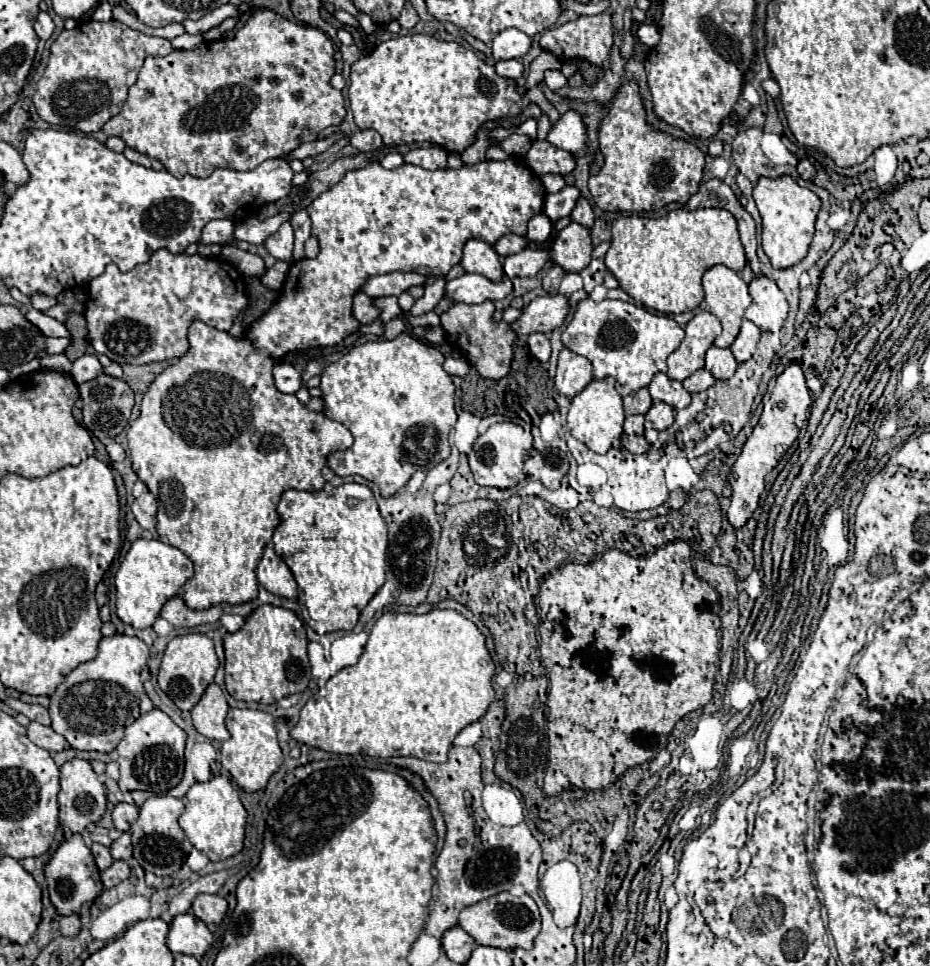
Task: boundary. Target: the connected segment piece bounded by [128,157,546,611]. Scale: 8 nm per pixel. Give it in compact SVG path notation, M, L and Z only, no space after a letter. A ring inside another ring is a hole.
M508 157L506 161L488 161L486 159L486 161L480 161L474 165L462 165L460 169L436 169L436 171L428 171L428 169L408 165L408 163L404 163L398 169L388 171L378 161L372 161L370 165L366 165L362 169L348 171L340 183L336 183L330 191L322 193L308 207L308 213L312 217L312 235L318 237L318 241L320 241L320 253L316 259L302 259L302 261L292 263L290 273L286 277L286 283L280 289L278 303L268 313L264 313L250 327L250 331L244 333L242 339L234 339L226 331L218 331L214 327L208 327L202 321L194 321L190 325L190 331L188 331L190 349L188 349L188 353L184 357L180 357L178 363L166 367L154 379L150 389L144 393L140 417L136 421L132 421L128 427L128 447L130 447L132 469L146 483L146 487L152 491L152 495L158 501L156 531L158 531L160 539L168 539L172 547L178 547L180 551L184 551L194 563L194 577L188 579L184 585L184 597L182 599L184 599L186 607L202 611L202 609L210 609L210 607L220 605L220 603L238 605L238 603L254 601L258 597L258 579L256 579L254 567L258 565L258 559L262 557L264 547L270 543L272 533L280 523L278 513L276 513L276 505L278 505L282 493L288 489L320 491L326 483L322 477L322 467L326 465L326 455L330 455L338 449L346 449L352 443L352 435L342 423L336 423L332 419L326 419L322 413L314 413L314 411L306 409L306 405L302 405L296 399L296 395L282 395L274 387L274 377L272 377L274 363L278 363L288 351L300 351L300 349L310 349L310 347L332 347L332 345L342 343L344 337L356 333L360 323L352 317L352 299L358 293L358 287L362 287L362 279L368 279L370 275L384 275L390 271L412 271L418 275L436 275L436 277L446 275L456 263L460 263L462 247L468 239L480 239L484 243L494 245L502 235L508 235L508 233L524 237L526 235L526 223L534 215L542 213L544 197L546 197L546 189L542 185L540 177L530 167L526 167L520 157L516 157L516 159Z

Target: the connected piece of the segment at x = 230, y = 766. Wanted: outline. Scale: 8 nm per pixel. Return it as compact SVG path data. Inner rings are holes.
M230 709L226 717L226 727L232 737L224 741L220 747L222 767L234 777L236 785L242 791L254 793L258 789L264 789L268 779L278 771L278 767L284 761L282 749L276 741L274 717L270 713L256 711L256 709Z

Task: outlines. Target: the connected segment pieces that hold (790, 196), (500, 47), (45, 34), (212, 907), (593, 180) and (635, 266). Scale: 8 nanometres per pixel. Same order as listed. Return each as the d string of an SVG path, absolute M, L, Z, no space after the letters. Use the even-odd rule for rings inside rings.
M792 177L780 179L760 179L754 185L754 201L762 215L762 247L770 257L774 269L788 269L800 263L810 247L814 237L816 215L822 207L822 201L816 193L806 187L800 187Z
M504 29L492 41L492 57L496 61L522 59L532 47L532 37L518 29Z
M40 11L40 15L36 17L36 23L34 23L34 29L36 29L36 33L38 33L38 37L40 37L42 41L50 39L50 35L52 35L52 31L54 31L54 21L52 21L52 17L50 17L48 13Z
M208 893L206 895L198 895L194 899L194 903L192 903L192 913L198 919L202 919L206 925L210 925L210 923L220 925L224 915L226 915L226 911L228 911L228 903L220 895L208 895Z
M634 81L622 85L614 97L610 113L604 117L600 127L600 151L604 155L604 165L598 175L590 177L590 193L596 205L604 211L650 211L666 207L668 203L684 205L700 187L702 181L702 167L704 167L704 153L682 139L656 133L646 123L646 113L638 95L638 85Z
M676 209L660 219L620 217L612 227L612 245L606 253L606 267L632 299L672 315L700 305L704 299L702 275L718 263L734 271L742 271L746 265L736 219L724 209Z

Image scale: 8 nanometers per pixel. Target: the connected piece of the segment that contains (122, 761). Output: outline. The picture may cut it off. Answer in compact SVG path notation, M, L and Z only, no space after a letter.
M152 709L140 715L128 729L124 739L118 743L118 765L120 765L120 789L122 791L152 791L156 795L176 787L184 775L184 743L186 733L160 709Z

